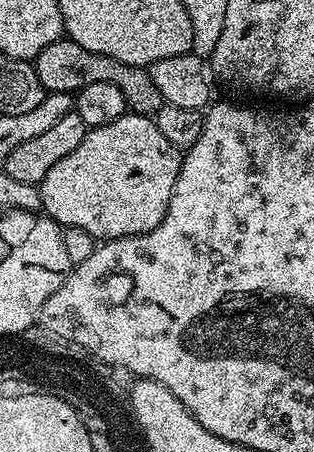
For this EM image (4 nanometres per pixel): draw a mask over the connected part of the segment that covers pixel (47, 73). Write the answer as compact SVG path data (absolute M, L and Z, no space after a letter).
M65 37L52 41L33 59L36 77L40 77L40 85L48 93L76 93L84 89L84 85L92 85L99 81L108 81L116 85L120 93L124 93L127 108L136 115L153 117L162 108L160 89L152 82L149 70L136 65L124 65L124 61L116 61L116 57L104 57L104 53L92 53L92 49L84 49L84 45L76 45L76 41Z

